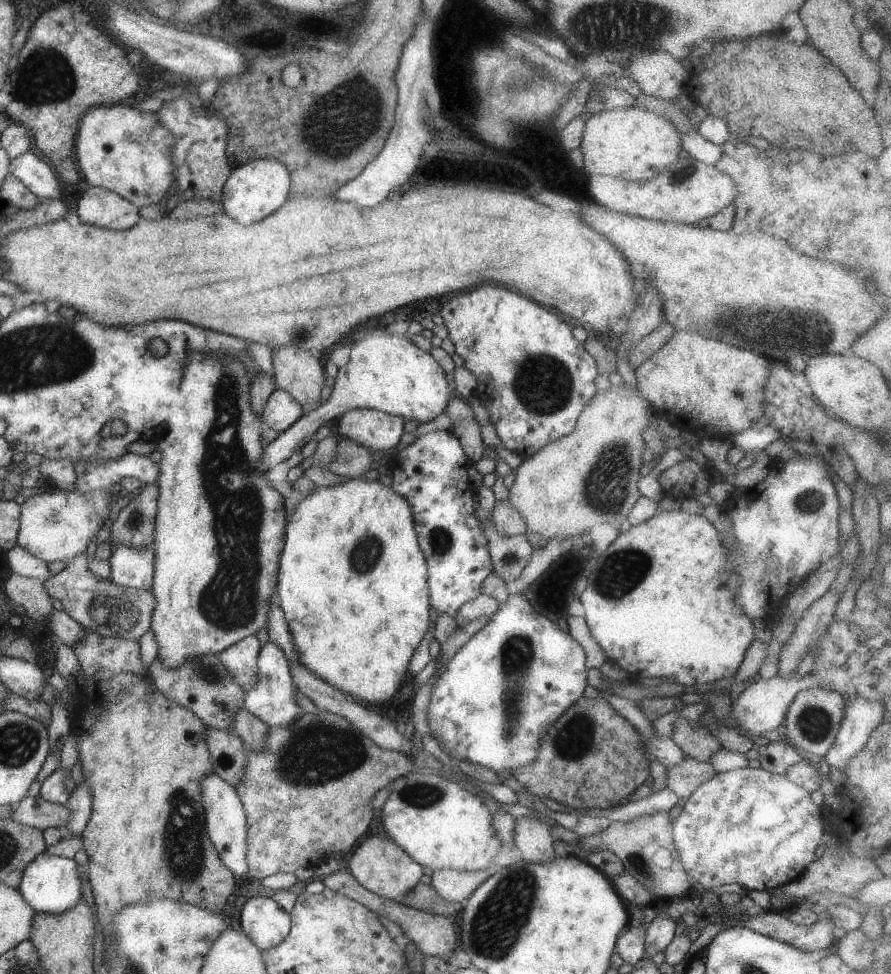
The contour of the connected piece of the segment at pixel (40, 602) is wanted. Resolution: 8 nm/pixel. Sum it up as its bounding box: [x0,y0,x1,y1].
[4,573,54,620]

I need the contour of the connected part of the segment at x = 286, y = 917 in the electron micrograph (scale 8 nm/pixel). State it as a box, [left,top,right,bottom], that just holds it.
[240,895,291,951]

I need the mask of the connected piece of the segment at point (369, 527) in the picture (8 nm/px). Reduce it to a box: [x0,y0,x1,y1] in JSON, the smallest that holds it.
[276,477,430,704]

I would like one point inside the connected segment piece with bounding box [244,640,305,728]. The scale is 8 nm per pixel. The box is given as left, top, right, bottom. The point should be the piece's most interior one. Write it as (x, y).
(272, 700)

